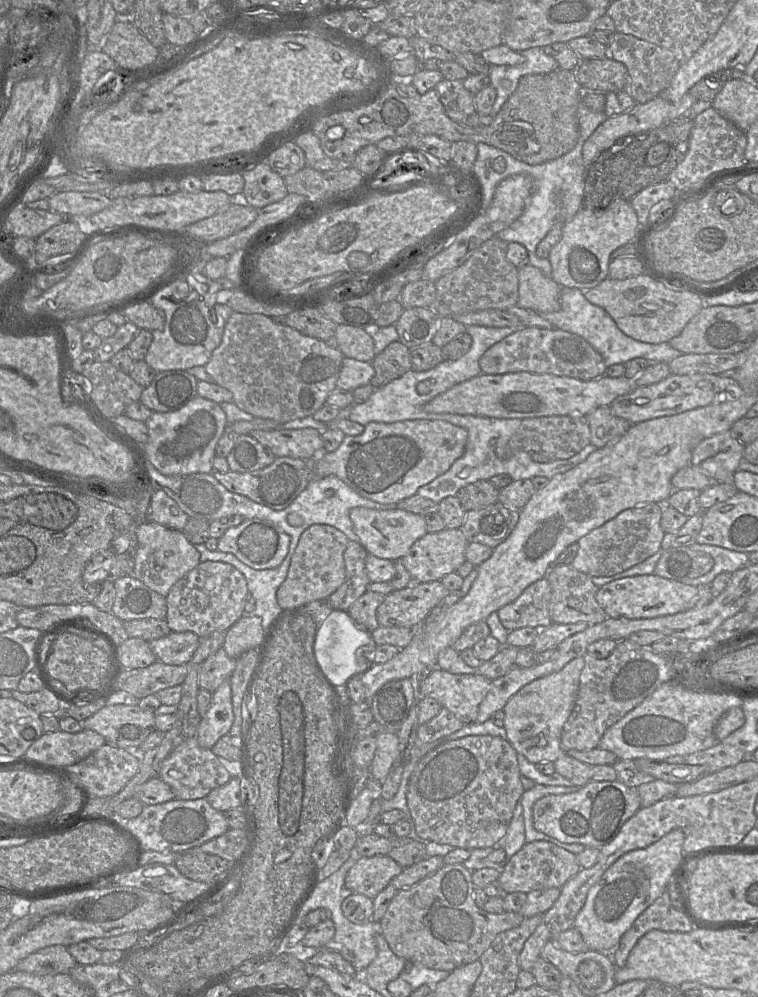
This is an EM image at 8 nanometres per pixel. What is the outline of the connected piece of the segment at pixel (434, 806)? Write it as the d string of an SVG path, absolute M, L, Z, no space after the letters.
M491 735L448 741L426 754L412 772L406 793L418 836L467 850L487 848L504 838L516 804L525 791L520 780L517 754L510 742Z

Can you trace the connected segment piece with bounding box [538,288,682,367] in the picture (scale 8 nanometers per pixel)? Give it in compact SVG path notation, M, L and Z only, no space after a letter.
M563 288L560 296L560 309L556 312L538 313L555 328L559 328L587 341L603 358L606 367L614 364L625 364L634 358L644 358L650 363L669 363L682 353L668 342L650 344L637 341L624 334L612 317L601 307L590 303L583 291L577 288Z

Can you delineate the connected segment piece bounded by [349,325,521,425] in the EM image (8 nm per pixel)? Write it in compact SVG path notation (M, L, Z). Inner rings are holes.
M466 326L466 333L471 336L472 345L464 356L455 361L443 360L437 366L427 371L419 372L411 369L388 384L375 388L368 400L363 403L354 403L350 407L349 419L361 425L366 425L372 421L392 423L412 419L436 420L436 413L427 412L424 409L425 404L451 387L482 373L479 367L479 360L484 352L520 328Z

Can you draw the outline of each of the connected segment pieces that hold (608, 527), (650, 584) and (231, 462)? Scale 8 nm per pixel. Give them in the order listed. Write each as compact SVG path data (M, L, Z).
M647 503L624 510L581 537L577 541L577 555L570 566L591 577L601 577L612 576L643 562L661 549L664 537L660 527L662 505Z
M637 575L613 580L598 588L596 600L607 617L644 619L672 615L695 607L697 588L657 576Z
M238 435L233 448L226 457L230 471L252 472L271 465L276 455L251 435Z

